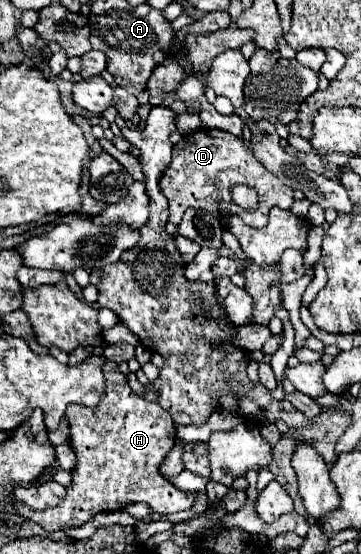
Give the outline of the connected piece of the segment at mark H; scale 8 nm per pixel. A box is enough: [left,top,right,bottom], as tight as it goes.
[16,361,194,531]

